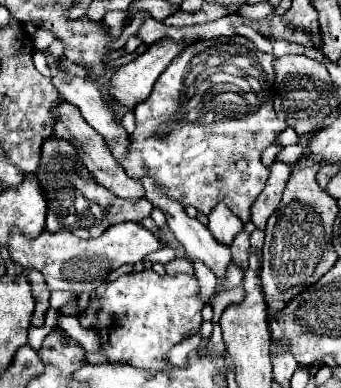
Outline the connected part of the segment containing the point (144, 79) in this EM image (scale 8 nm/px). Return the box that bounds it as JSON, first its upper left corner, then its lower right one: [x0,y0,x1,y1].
[110,39,184,111]

